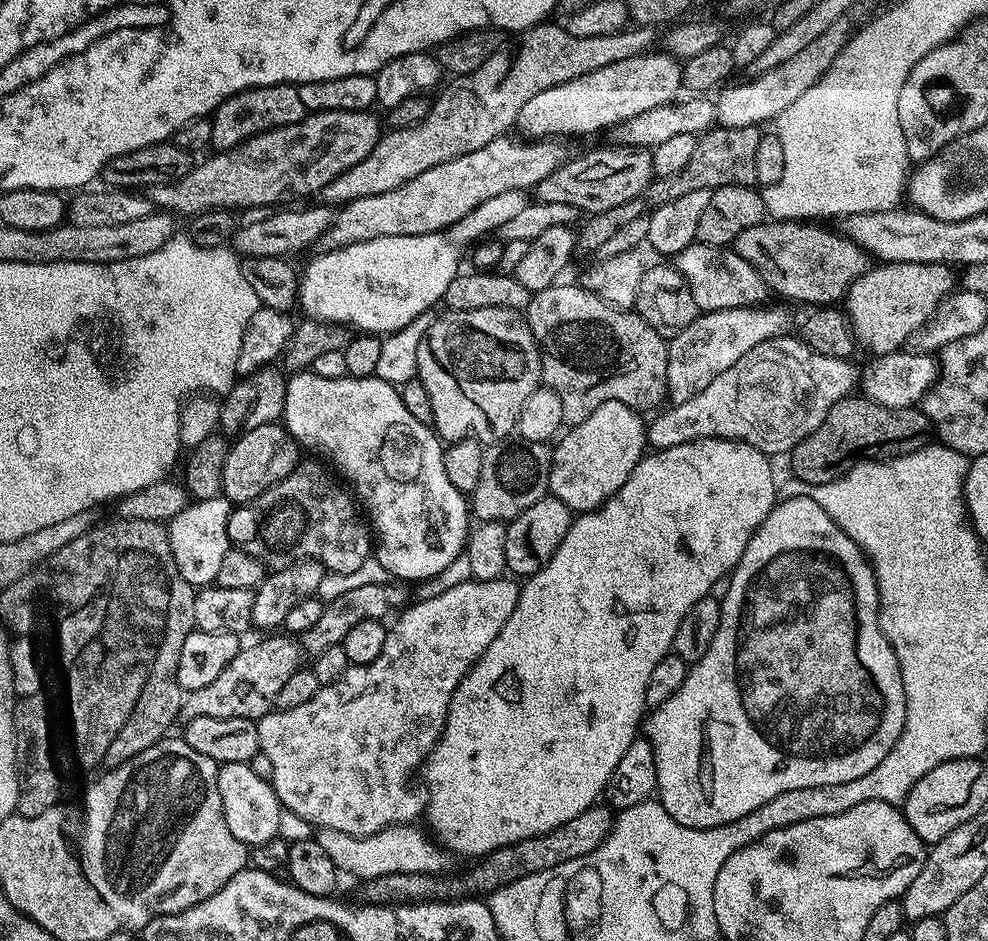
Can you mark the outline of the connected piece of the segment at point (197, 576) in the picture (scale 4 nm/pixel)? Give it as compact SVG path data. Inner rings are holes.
M221 494L209 500L189 502L173 520L167 521L170 550L174 554L174 562L178 566L178 570L182 574L182 578L186 578L186 582L190 582L194 586L216 583L220 563L230 547L228 519L233 507L233 504Z

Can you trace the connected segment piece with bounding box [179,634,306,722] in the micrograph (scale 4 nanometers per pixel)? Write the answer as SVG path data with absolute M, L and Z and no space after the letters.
M268 634L257 644L241 647L240 653L202 690L187 693L180 701L179 719L187 722L194 718L246 718L258 721L276 708L278 693L299 668L305 667L305 649L292 634Z

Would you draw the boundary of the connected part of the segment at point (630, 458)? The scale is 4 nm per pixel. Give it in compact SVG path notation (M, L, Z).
M602 402L602 406L598 406L590 418L586 418L586 422L571 425L568 433L565 431L555 441L549 470L574 470L574 506L588 506L588 512L601 508L624 485L626 478L630 478L634 466L646 452L646 424L643 419L640 421L640 416L637 409L622 402Z

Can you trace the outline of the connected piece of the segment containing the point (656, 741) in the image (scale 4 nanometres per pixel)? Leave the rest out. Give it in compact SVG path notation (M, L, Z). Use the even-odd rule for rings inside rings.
M795 496L789 500L777 502L770 510L770 514L766 514L762 526L758 526L758 530L750 538L748 550L742 554L739 565L732 569L727 584L728 589L725 590L724 596L722 595L720 600L718 634L714 634L714 642L710 642L710 650L706 650L706 654L702 654L699 662L689 667L686 674L686 682L682 682L682 686L678 686L678 691L670 698L666 698L666 702L662 702L662 706L651 709L646 716L646 739L652 743L654 766L656 767L658 802L666 810L666 814L670 814L670 818L674 818L674 822L678 822L682 826L690 826L691 828L713 828L714 826L722 826L726 822L734 822L738 818L750 814L750 810L758 810L758 806L770 802L770 798L778 798L778 794L786 794L786 790L806 790L814 786L838 786L842 782L854 782L854 778L862 778L862 774L870 774L870 770L874 770L874 766L878 766L878 762L882 762L882 758L886 758L886 754L890 754L890 750L896 745L898 738L902 734L904 723L906 722L906 694L902 686L900 663L890 646L890 642L886 638L886 634L882 634L880 629L880 599L878 598L876 575L872 572L872 566L868 557L834 523L830 518L830 514L826 514L826 510L822 510L822 506L818 506L818 502L814 502L814 498Z

